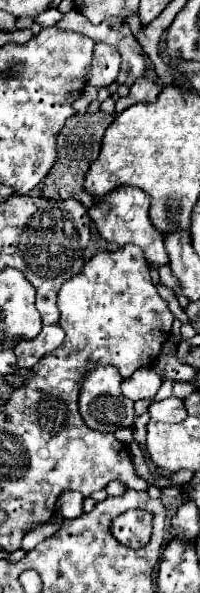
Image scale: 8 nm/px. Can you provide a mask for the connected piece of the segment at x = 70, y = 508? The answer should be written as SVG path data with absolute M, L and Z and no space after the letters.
M65 491L59 497L57 513L63 519L75 519L75 517L79 517L83 513L83 495L77 493L77 491Z

